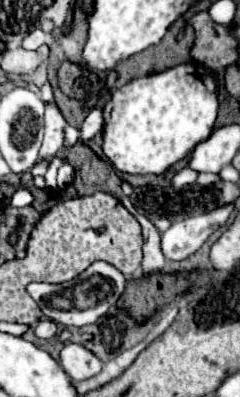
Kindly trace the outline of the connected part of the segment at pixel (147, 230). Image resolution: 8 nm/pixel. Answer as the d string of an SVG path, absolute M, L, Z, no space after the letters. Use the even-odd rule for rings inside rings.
M124 197L122 205L142 225L142 235L144 235L144 259L142 259L142 267L144 267L144 275L150 275L154 271L164 271L164 255L162 255L162 249L160 249L160 231L156 229L156 225L146 215L136 211L136 207L130 203L130 199Z

